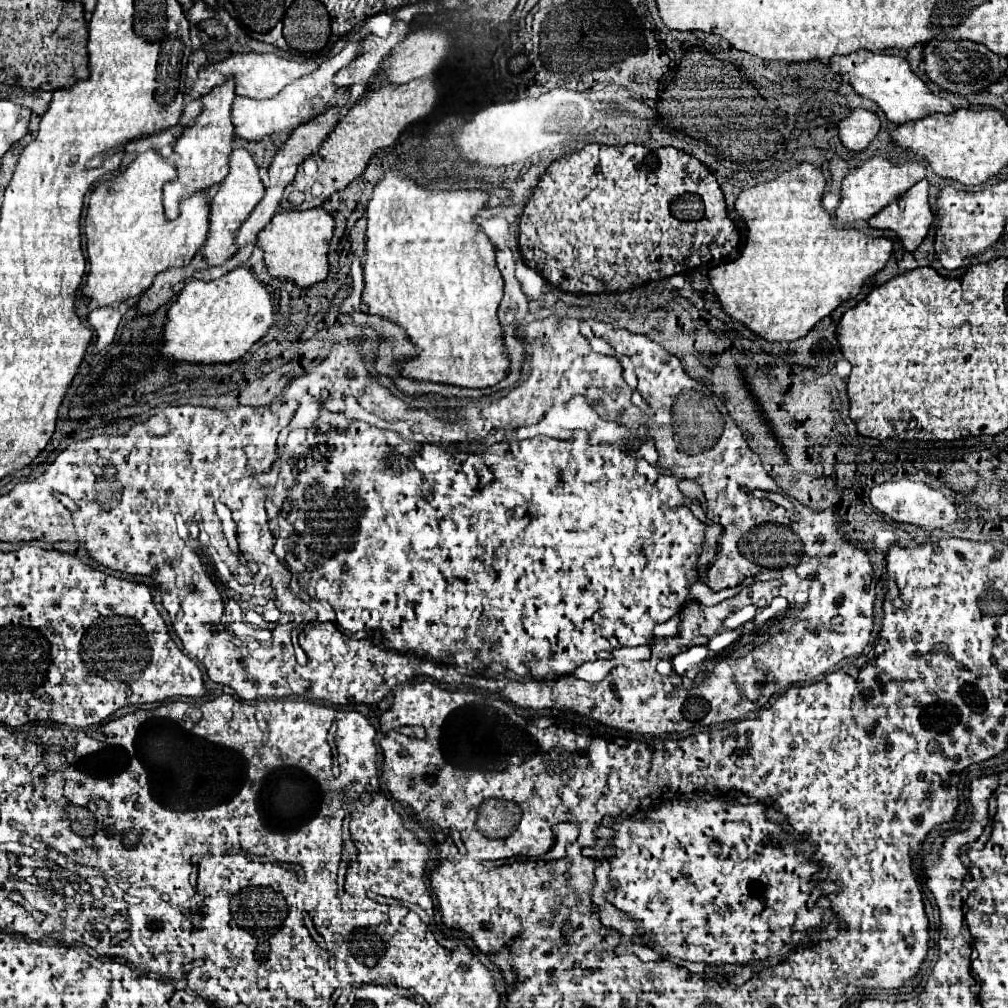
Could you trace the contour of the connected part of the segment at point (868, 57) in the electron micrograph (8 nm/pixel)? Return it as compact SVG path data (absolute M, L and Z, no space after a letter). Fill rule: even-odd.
M859 50L859 52L847 54L847 56L833 56L827 62L827 68L833 74L847 76L853 90L859 96L873 100L885 112L885 116L895 124L905 124L909 120L925 118L933 112L945 112L945 114L955 112L953 106L945 98L929 92L925 82L911 72L907 60L903 60L901 56L873 54L873 52L867 52L867 50Z

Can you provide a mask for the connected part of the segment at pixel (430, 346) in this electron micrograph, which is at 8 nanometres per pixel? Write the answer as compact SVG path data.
M389 170L385 172L385 176L381 178L381 182L375 186L373 198L367 206L367 262L365 262L365 290L363 290L363 302L361 302L361 310L365 314L375 314L381 318L387 318L391 322L395 322L397 326L403 328L405 336L413 342L415 346L415 354L411 358L403 358L397 368L399 374L411 380L419 380L419 382L437 382L437 384L451 384L451 386L459 386L459 388L489 388L499 384L507 374L509 374L509 354L505 350L503 344L503 330L497 318L497 308L499 302L503 298L503 278L499 274L499 270L495 268L495 250L493 244L489 242L489 238L481 232L479 226L475 226L475 214L477 210L481 210L485 206L485 202L489 200L489 192L479 192L479 190L427 190L427 188L419 188L415 182L411 182L411 178L407 178L405 174L397 172L397 170Z

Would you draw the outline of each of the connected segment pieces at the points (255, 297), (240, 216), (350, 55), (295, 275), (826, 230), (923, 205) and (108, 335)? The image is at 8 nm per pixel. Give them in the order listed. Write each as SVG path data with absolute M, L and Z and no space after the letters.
M245 266L235 268L229 276L201 282L191 280L167 312L163 328L165 344L161 356L167 362L187 364L231 364L261 338L273 324L271 294Z
M245 148L233 150L229 166L231 166L229 174L223 180L223 184L219 184L219 190L217 190L217 194L209 206L209 236L207 236L207 242L203 246L203 258L207 260L209 266L221 266L223 262L227 262L237 252L235 234L265 194L265 188L259 180L259 174L257 174L259 168L255 166L251 154Z
M349 42L337 56L325 60L317 70L313 70L311 74L287 84L275 98L269 100L253 100L253 98L245 98L245 96L237 96L233 100L233 126L237 130L237 136L243 140L253 140L259 142L265 136L277 132L277 130L287 130L287 128L297 128L301 122L307 122L309 116L323 112L329 104L329 100L335 94L335 84L333 84L333 76L339 68L347 66L359 52L361 44L359 42Z
M313 208L305 212L279 212L273 216L273 220L267 224L265 230L259 232L257 244L265 254L265 266L267 272L273 278L283 278L291 280L299 288L309 288L317 282L323 282L329 274L329 262L327 262L327 252L329 252L329 242L333 238L333 218L323 210L323 208Z
M803 162L773 182L741 192L735 210L745 222L745 246L739 258L709 270L709 282L727 316L745 324L753 334L769 342L793 342L807 336L815 324L829 316L841 302L857 296L863 282L869 276L875 276L891 256L891 240L869 238L853 228L835 228L833 216L821 208L823 190L825 178L821 170Z
M917 182L903 198L901 204L893 202L883 208L877 216L869 220L871 228L891 230L901 240L907 252L913 252L921 240L927 236L927 230L933 222L933 212L927 198L929 182Z
M117 306L97 308L97 310L93 310L93 312L89 314L87 322L91 324L91 328L95 330L95 336L97 336L97 340L95 340L95 348L97 348L97 350L93 350L93 352L97 354L97 352L101 352L107 344L113 342L115 330L117 330L117 326L119 326L119 322L121 322L121 312L119 312Z

